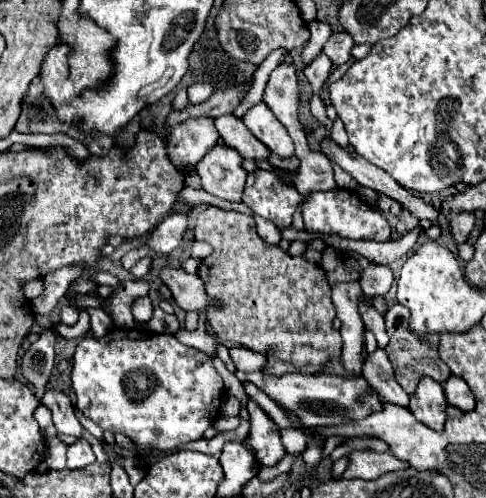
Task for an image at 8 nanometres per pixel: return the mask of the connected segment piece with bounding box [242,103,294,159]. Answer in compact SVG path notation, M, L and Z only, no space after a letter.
M258 103L256 107L252 107L242 117L242 121L252 131L252 135L270 149L270 153L282 159L290 159L294 155L294 143L286 127L274 117L274 113L270 113L270 109L264 103Z

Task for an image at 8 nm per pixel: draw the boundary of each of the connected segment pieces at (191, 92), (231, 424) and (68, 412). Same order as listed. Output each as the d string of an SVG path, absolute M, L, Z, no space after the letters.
M194 83L194 85L188 87L188 99L190 99L192 105L198 105L198 103L206 101L212 93L214 93L214 87L206 85L206 83Z
M220 417L218 421L214 421L216 431L232 431L240 425L240 417Z
M46 389L40 403L52 411L52 421L54 421L58 435L72 435L76 439L82 439L84 427L80 425L80 421L76 417L76 409L70 403L66 393L62 393L58 389Z

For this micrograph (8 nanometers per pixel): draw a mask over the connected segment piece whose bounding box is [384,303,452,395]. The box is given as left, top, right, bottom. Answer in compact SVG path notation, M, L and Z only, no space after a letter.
M396 303L394 307L390 307L388 313L384 315L384 323L386 323L386 333L390 337L390 343L386 347L386 353L388 353L388 359L390 359L390 363L394 367L396 381L402 385L402 389L408 395L414 393L414 389L416 389L416 385L418 385L418 381L422 377L432 377L434 381L444 383L452 375L452 371L448 369L448 365L444 365L444 361L438 355L440 335L428 333L428 335L418 337L418 335L410 333L408 331L408 309L406 307L402 307L400 303Z

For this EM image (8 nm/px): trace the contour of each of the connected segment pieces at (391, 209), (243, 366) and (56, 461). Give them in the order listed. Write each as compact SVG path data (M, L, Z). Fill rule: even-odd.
M378 195L378 205L376 205L380 211L384 211L384 213L390 213L390 215L400 215L400 211L402 211L402 207L394 201L394 199L390 199L390 197L386 197L386 195Z
M246 347L230 349L230 357L238 371L258 371L258 369L266 367L266 357L262 353L250 351Z
M54 437L48 441L48 455L46 455L46 463L50 469L54 471L62 471L66 469L66 445Z

